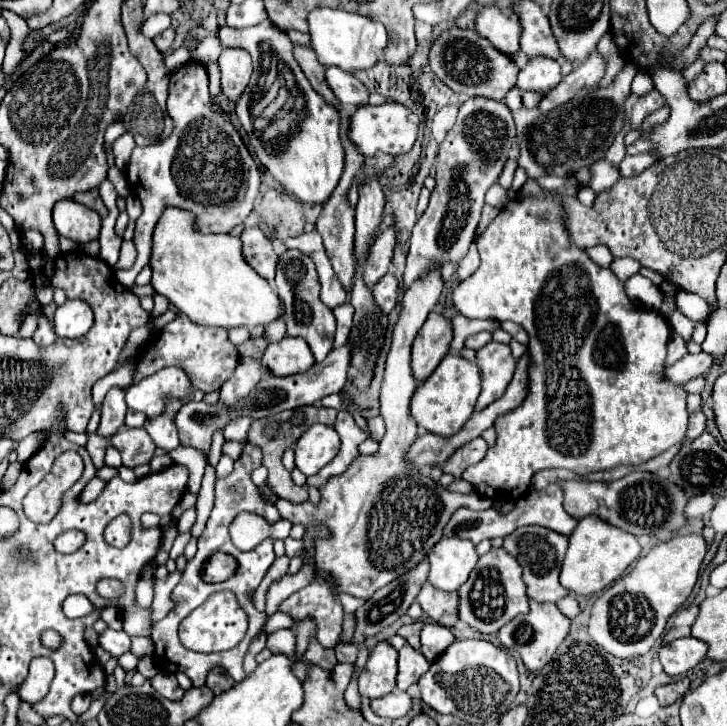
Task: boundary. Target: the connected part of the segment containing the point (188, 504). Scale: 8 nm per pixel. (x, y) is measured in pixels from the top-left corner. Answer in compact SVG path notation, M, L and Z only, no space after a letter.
M185 492L185 494L183 494L183 498L181 498L181 502L173 508L171 516L173 516L175 520L179 520L179 518L181 518L181 514L183 514L185 510L189 510L189 508L193 508L193 506L195 506L195 500L197 500L197 496L193 496L193 494Z

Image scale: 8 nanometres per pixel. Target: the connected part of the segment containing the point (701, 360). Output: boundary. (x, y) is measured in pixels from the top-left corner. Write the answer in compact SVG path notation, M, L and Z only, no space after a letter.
M705 352L699 354L687 354L685 358L681 358L679 362L675 362L673 366L667 366L663 370L665 380L669 380L671 384L683 386L689 380L695 380L699 376L705 374L705 364L711 364L711 356Z

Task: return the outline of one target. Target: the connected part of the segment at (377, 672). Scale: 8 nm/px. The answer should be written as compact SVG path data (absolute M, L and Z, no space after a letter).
M379 642L367 660L365 670L359 674L359 694L365 698L381 698L391 694L397 676L397 650L387 642Z

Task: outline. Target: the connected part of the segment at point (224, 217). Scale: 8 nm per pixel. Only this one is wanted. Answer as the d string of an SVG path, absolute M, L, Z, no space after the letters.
M191 60L171 72L167 112L173 120L173 136L145 148L133 148L127 166L127 180L133 196L143 204L143 214L137 220L133 236L137 260L129 270L115 272L125 288L133 288L135 276L149 262L153 226L165 206L191 210L199 218L199 228L205 232L231 232L233 226L249 216L259 194L261 172L229 116L209 98L209 80L203 64Z

